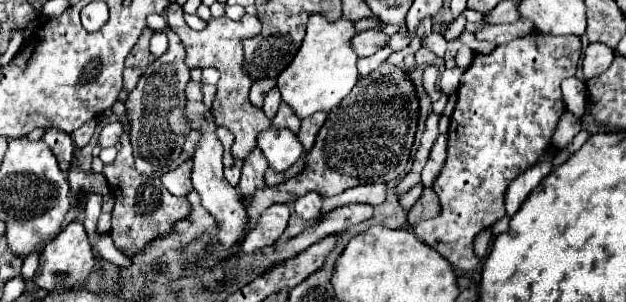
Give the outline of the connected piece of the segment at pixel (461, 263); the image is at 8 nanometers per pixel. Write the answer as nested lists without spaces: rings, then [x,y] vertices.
[[[576,35],[522,37],[506,45],[498,45],[490,55],[474,55],[472,65],[462,75],[458,89],[458,105],[452,113],[448,131],[448,159],[442,173],[432,185],[432,189],[440,197],[442,211],[438,217],[420,221],[412,227],[424,243],[432,245],[458,271],[474,271],[478,267],[480,261],[472,251],[472,241],[482,229],[488,229],[506,215],[504,193],[508,185],[522,171],[536,165],[548,151],[554,149],[552,135],[556,131],[560,115],[564,113],[560,83],[566,77],[574,77],[580,51],[582,43]]]

